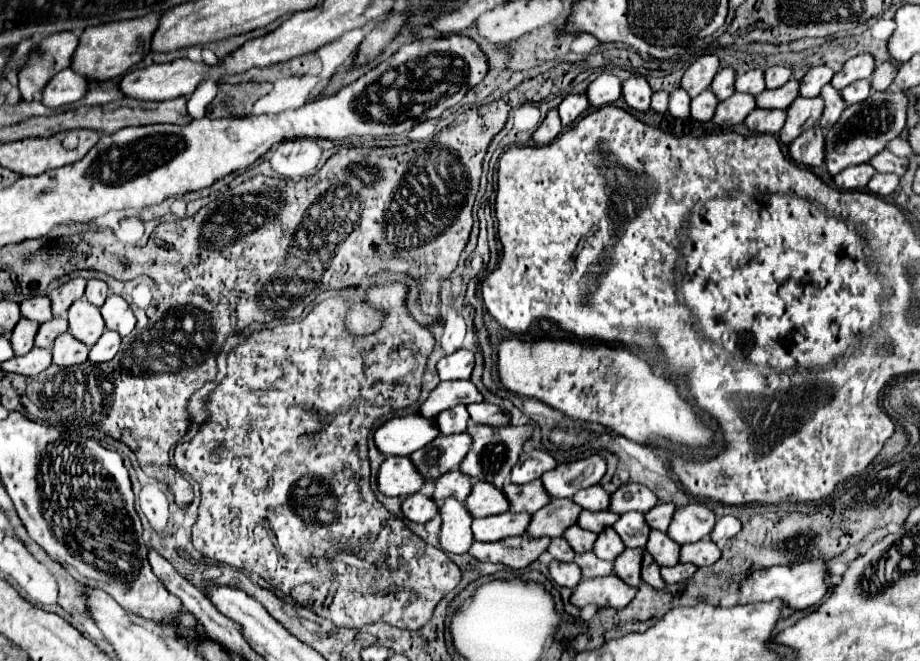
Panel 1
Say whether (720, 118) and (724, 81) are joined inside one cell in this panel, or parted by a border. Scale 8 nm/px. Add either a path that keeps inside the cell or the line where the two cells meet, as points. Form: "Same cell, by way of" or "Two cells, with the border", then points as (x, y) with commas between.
Two cells, with the border (719, 101), (727, 100), (728, 98), (730, 98), (730, 96), (732, 96), (732, 94), (735, 94), (735, 91)

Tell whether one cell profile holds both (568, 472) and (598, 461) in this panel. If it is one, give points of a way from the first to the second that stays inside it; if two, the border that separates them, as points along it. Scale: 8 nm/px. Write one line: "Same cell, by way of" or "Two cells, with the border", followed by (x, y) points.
Same cell, by way of (583, 463)

